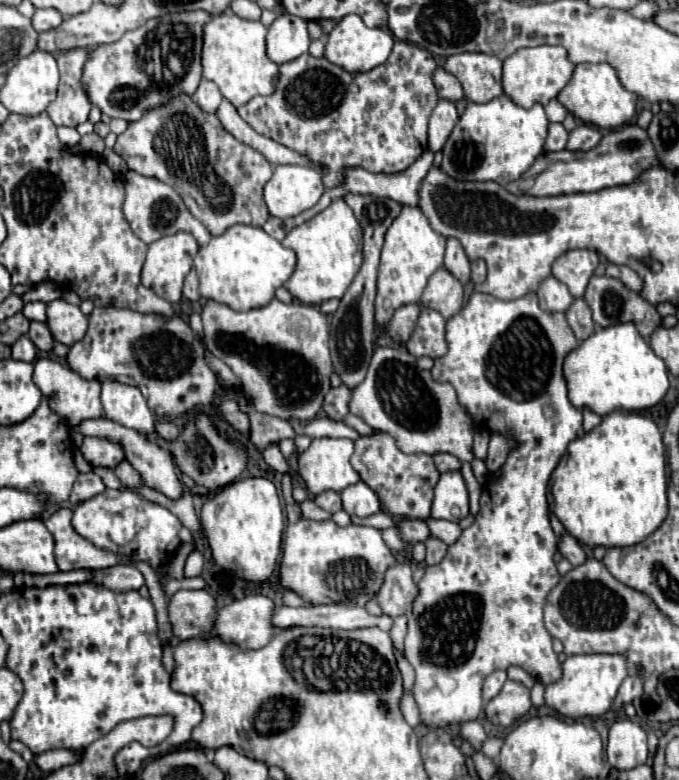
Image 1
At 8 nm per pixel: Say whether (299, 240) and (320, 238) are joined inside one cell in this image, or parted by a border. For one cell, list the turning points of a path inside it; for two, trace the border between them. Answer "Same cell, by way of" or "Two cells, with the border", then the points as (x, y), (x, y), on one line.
Same cell, by way of (313, 242)

